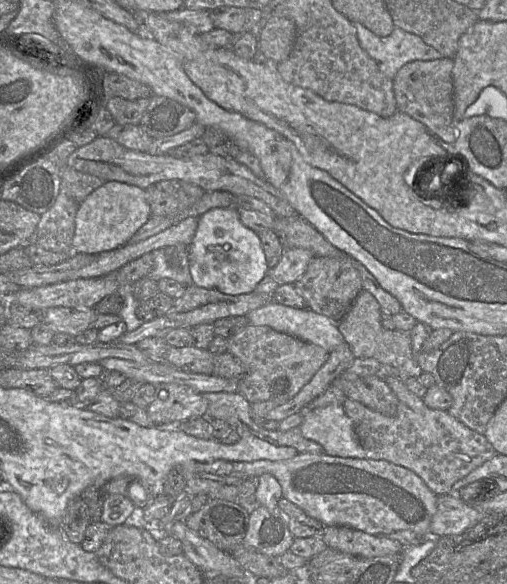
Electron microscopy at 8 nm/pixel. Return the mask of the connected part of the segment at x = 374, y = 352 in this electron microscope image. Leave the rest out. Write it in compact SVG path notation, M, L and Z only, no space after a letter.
M362 290L338 323L338 328L356 358L374 358L383 366L406 370L407 365L415 358L410 333L385 329L381 324L381 312L376 298L370 292Z

